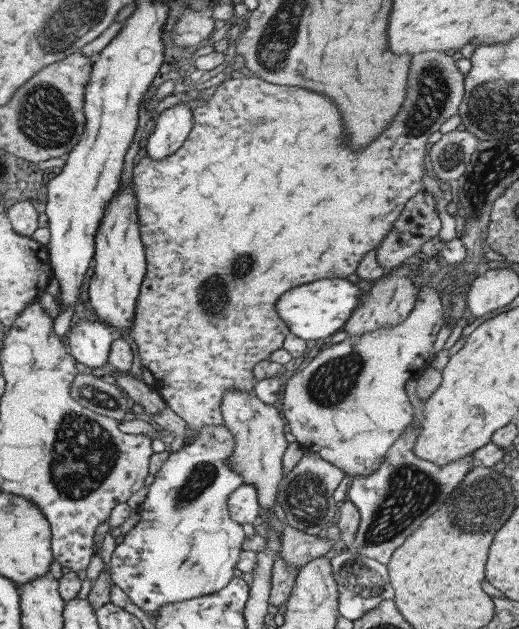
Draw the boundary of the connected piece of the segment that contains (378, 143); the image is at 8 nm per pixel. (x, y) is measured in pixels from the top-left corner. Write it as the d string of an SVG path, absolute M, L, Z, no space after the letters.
M425 51L417 53L411 59L409 69L409 83L401 111L389 123L389 127L369 143L363 151L353 151L351 147L343 147L347 133L343 125L343 117L335 103L329 97L307 91L301 87L277 87L267 83L259 77L247 73L246 79L231 79L221 83L211 98L206 99L205 106L194 103L192 123L193 129L189 133L183 146L173 155L165 159L153 159L145 154L134 165L133 187L137 199L137 217L140 219L141 239L146 247L146 274L143 278L139 297L136 299L135 317L130 325L131 341L135 340L139 348L142 365L154 375L157 391L181 419L187 422L188 428L197 431L203 426L223 424L221 402L223 394L229 388L239 388L253 392L255 379L253 366L260 361L269 359L273 351L283 347L285 336L290 332L287 324L276 312L276 303L289 289L297 285L305 285L319 279L333 279L333 277L349 277L359 267L366 253L376 249L392 230L394 222L401 216L403 208L423 188L425 169L425 151L429 137L439 132L441 125L450 117L458 115L463 102L465 76L455 65L453 57L441 51Z

